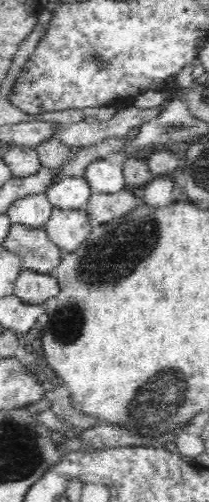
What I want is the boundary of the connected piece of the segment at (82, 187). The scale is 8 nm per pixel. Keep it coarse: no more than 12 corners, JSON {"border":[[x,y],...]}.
{"border":[[83,177],[55,181],[46,195],[54,208],[85,208],[94,193]]}

